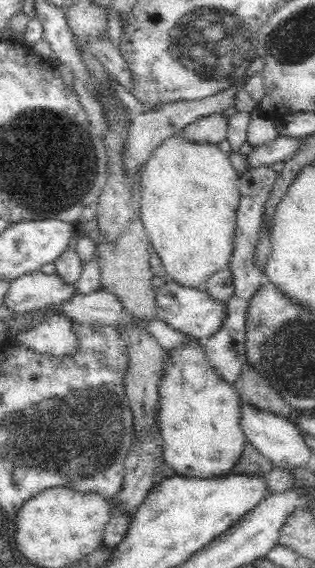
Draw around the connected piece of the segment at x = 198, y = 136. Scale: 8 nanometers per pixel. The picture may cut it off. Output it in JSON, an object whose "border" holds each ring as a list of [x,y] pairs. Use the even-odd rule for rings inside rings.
{"border":[[[211,114],[200,117],[195,121],[185,125],[177,136],[191,143],[205,142],[208,144],[218,144],[226,139],[228,131],[228,122],[223,114]]]}

